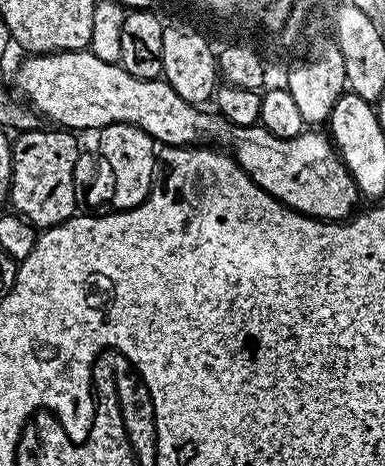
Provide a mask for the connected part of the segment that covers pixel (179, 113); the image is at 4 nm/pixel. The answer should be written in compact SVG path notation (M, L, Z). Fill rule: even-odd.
M89 49L36 54L23 59L18 70L17 93L55 127L71 132L97 132L119 122L138 126L163 147L195 144L217 144L222 148L234 146L232 157L257 186L264 188L264 192L285 206L291 206L309 218L320 218L323 222L341 222L351 217L356 210L354 205L360 202L348 168L325 133L306 132L310 134L277 138L262 124L234 126L221 114L209 114L201 105L186 102L166 81L132 76L119 63L100 60L100 56L91 54Z

